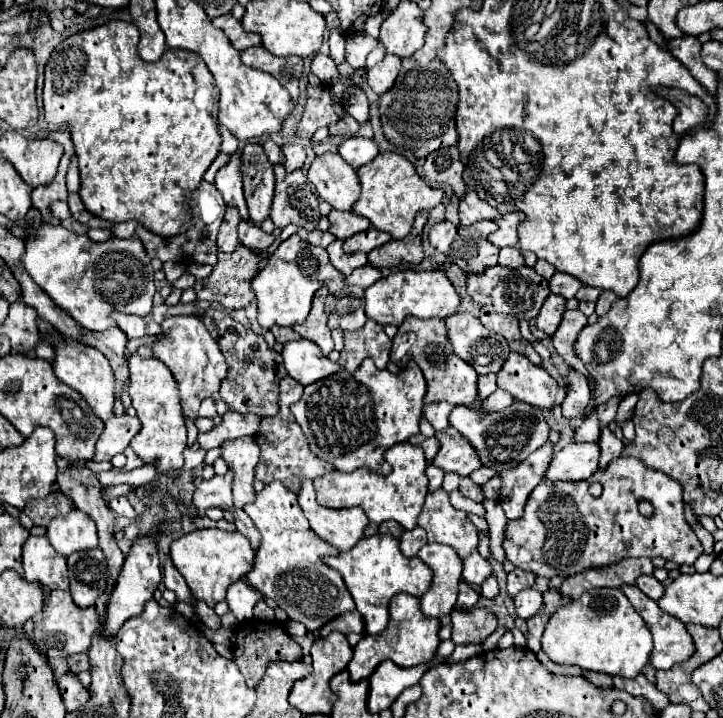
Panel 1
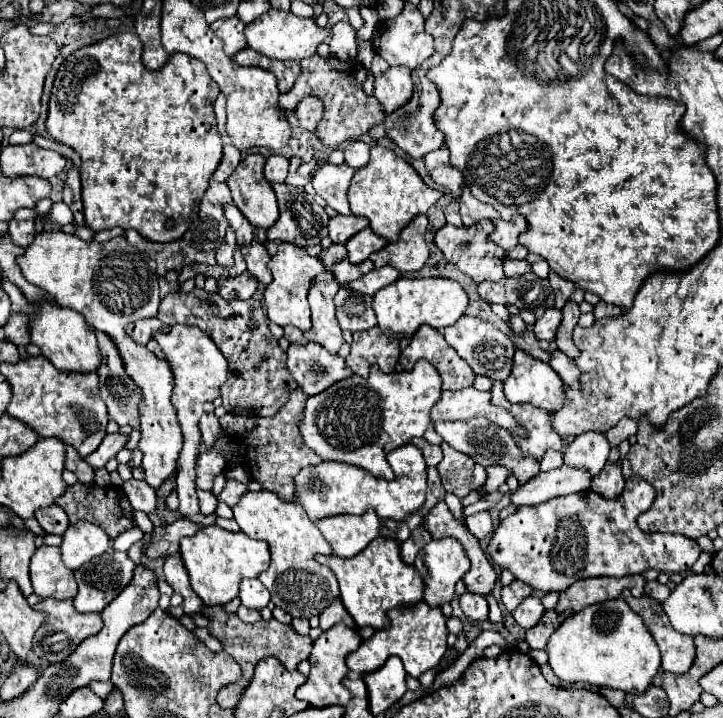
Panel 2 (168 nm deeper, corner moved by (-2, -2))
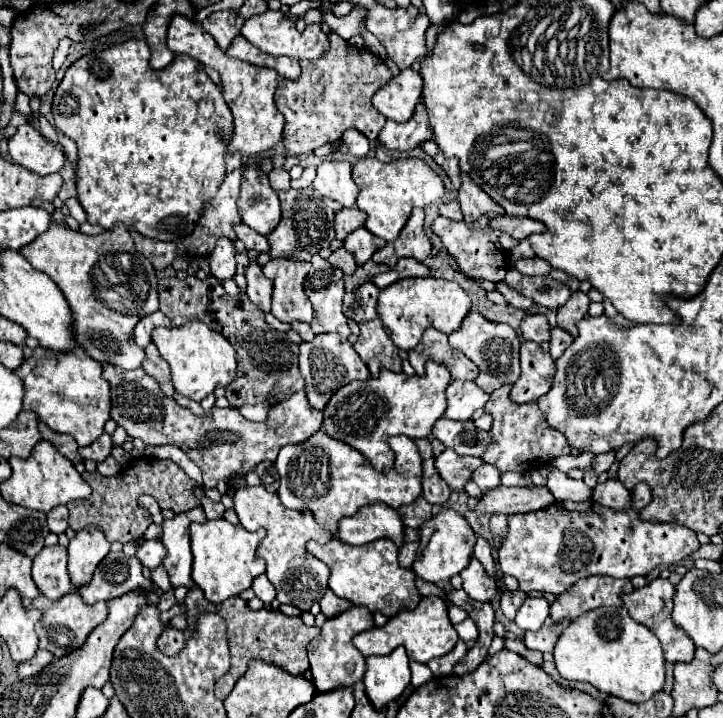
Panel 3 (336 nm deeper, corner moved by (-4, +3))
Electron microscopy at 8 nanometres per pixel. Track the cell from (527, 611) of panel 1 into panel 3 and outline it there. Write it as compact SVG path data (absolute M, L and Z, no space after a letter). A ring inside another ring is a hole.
M528 597L524 605L518 609L514 623L524 631L536 631L548 617L548 609L550 605L544 597Z

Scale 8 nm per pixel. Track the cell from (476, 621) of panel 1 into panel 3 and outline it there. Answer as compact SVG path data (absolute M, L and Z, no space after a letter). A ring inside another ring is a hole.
M460 639L460 643L450 651L450 653L446 653L446 655L442 655L442 657L436 657L436 659L430 659L426 665L432 669L432 673L436 675L436 677L444 677L444 675L450 675L452 673L452 667L466 655L466 643Z

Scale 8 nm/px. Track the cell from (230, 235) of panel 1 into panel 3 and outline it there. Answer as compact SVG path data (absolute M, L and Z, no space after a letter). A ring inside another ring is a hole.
M220 239L214 253L210 255L210 269L212 275L220 281L232 279L236 271L236 261L234 261L234 243L230 239Z

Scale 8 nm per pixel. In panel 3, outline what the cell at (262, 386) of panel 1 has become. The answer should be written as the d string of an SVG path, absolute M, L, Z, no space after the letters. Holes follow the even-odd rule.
M212 275L206 279L162 277L158 281L158 293L160 311L172 321L174 327L182 327L188 321L204 321L234 345L238 357L238 375L226 387L226 399L232 407L238 409L242 405L256 405L262 401L276 405L304 389L304 379L298 371L298 345L294 345L286 333L272 329L264 321L260 307L252 305L246 293L228 295L222 283Z

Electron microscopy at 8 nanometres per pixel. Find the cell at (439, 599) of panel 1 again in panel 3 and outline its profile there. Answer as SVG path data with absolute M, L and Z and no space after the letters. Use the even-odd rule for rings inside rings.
M444 509L420 525L420 553L412 569L424 581L430 581L430 583L446 581L452 575L460 573L470 563L474 545L476 545L476 535L470 523L454 509Z

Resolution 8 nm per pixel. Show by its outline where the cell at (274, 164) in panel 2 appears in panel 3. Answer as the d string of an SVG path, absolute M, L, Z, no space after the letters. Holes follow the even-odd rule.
M272 169L270 171L270 185L274 191L288 191L290 189L290 175L284 169Z

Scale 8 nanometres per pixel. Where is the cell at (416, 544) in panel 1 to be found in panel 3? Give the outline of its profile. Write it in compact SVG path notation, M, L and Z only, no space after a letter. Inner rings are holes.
M404 543L402 549L400 549L400 555L398 555L398 563L402 567L410 569L414 559L416 559L416 555L418 555L418 543Z

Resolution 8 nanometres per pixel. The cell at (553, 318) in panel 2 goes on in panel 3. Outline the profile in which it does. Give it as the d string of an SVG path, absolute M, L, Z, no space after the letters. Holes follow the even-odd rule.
M526 315L520 323L520 331L524 341L534 341L538 345L550 341L550 323L544 315Z

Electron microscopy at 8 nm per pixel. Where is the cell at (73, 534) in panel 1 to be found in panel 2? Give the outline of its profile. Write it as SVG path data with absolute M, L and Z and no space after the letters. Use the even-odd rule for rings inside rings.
M78 522L70 524L66 532L62 534L62 560L70 570L80 568L84 562L88 562L94 556L104 554L110 548L110 538L102 528L90 522Z

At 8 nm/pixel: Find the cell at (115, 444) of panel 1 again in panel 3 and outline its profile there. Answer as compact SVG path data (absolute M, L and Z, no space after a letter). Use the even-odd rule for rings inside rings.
M102 433L100 439L96 439L88 447L80 447L80 457L82 459L92 459L92 461L104 461L112 453L112 437L108 433Z

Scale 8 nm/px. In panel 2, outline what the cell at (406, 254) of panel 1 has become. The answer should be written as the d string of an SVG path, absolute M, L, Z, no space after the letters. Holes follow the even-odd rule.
M416 216L400 234L398 242L386 244L380 252L374 252L370 258L376 268L392 266L400 272L420 270L428 260L428 246L424 242L424 234L428 228L426 216Z

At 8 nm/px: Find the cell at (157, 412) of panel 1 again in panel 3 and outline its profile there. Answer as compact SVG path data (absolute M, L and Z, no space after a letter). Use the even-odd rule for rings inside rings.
M52 223L52 227L48 227L44 235L38 235L34 243L28 243L28 247L22 247L20 253L30 261L34 269L46 273L64 293L74 319L72 337L80 343L80 347L92 359L96 359L102 365L110 363L122 369L136 369L142 365L144 349L138 347L134 341L134 327L142 317L158 309L158 277L152 263L148 263L148 259L144 259L144 255L140 255L134 249L132 237L124 223L116 223L116 227L94 237L84 235L80 231L72 231L70 227Z

